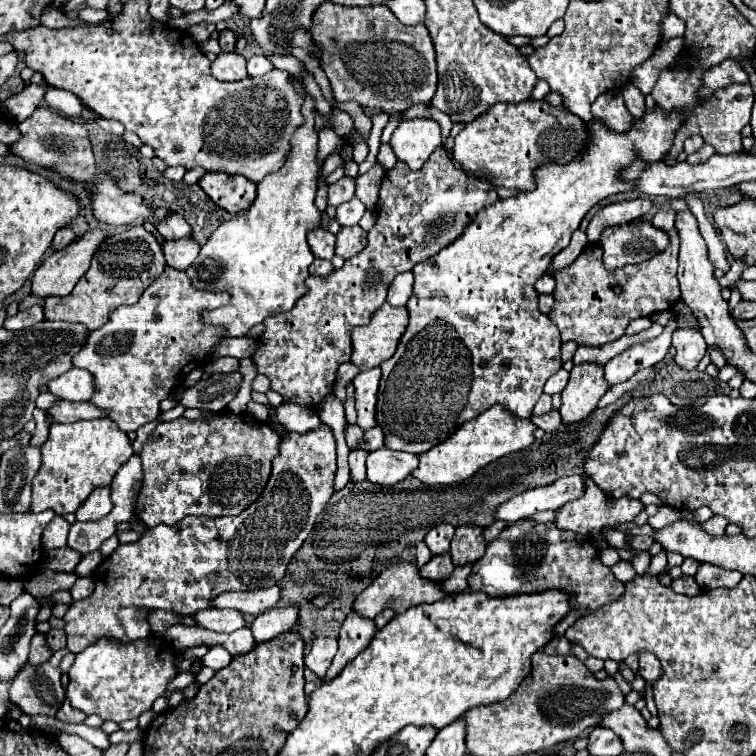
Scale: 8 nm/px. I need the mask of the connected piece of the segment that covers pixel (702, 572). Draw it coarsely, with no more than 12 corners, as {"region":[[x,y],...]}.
{"region":[[700,564],[694,578],[702,590],[734,588],[742,574]]}

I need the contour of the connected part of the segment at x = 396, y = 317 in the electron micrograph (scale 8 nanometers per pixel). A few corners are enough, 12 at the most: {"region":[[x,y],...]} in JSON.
{"region":[[388,302],[352,332],[350,362],[370,370],[388,360],[408,324]]}

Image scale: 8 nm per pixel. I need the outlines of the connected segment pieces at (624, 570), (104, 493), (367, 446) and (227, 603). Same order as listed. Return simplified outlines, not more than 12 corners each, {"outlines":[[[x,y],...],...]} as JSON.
{"outlines":[[[629,560],[611,567],[616,579],[629,582],[637,576]],[[110,486],[96,488],[78,508],[78,520],[100,520],[112,512]],[[378,426],[364,432],[358,450],[378,450],[384,444]],[[280,588],[224,592],[212,604],[258,616],[274,608]]]}

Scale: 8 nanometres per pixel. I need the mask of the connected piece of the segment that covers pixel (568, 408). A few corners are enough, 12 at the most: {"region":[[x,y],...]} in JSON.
{"region":[[600,364],[572,368],[562,422],[586,418],[606,394]]}

